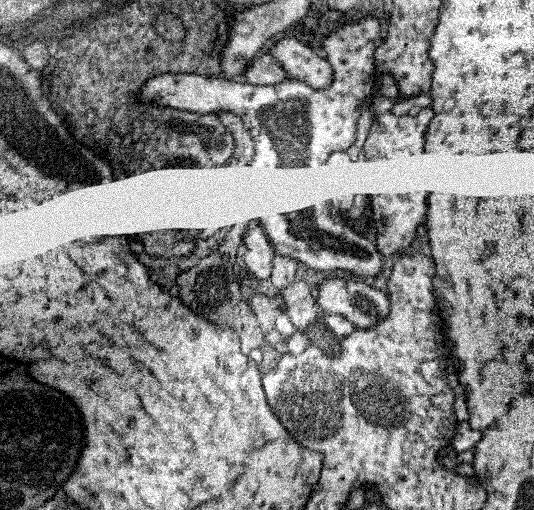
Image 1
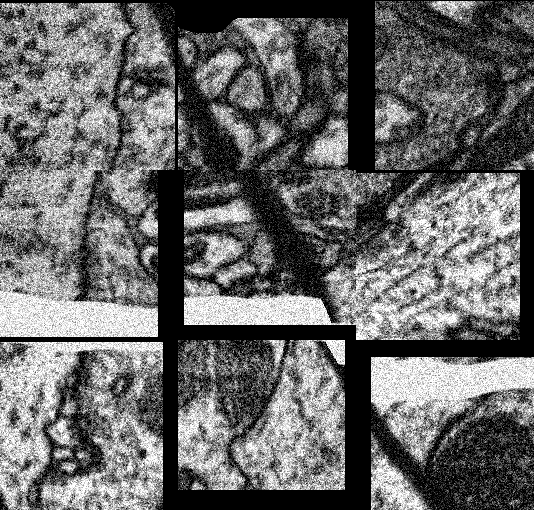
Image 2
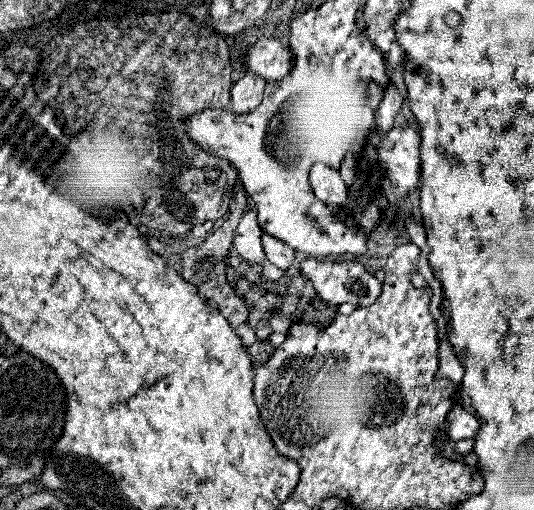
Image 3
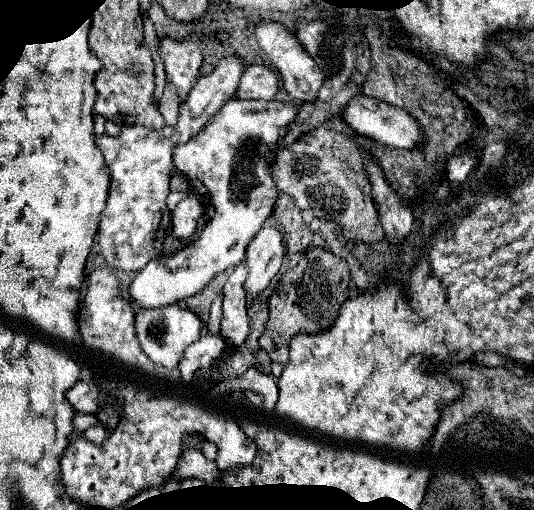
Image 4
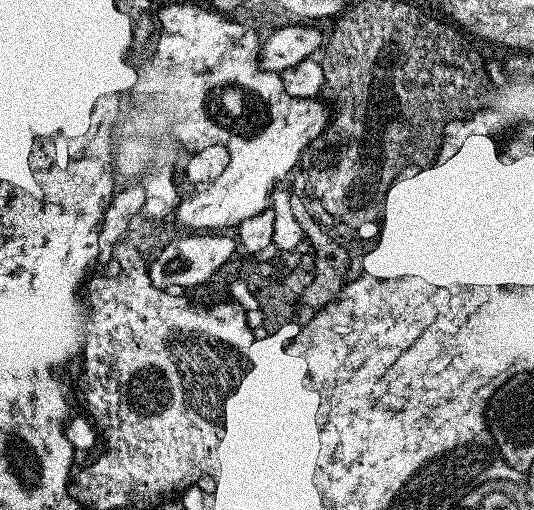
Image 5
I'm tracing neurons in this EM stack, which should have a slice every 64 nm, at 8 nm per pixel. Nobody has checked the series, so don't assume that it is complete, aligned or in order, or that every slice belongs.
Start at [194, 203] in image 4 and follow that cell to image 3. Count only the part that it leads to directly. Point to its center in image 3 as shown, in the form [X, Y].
[328, 185]

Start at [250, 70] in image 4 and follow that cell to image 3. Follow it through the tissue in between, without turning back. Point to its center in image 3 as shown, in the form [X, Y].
[249, 93]

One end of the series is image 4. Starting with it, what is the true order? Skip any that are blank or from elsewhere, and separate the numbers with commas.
4, 2, 1, 3, 5

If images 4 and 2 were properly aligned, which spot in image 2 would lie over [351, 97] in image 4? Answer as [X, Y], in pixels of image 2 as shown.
[334, 117]

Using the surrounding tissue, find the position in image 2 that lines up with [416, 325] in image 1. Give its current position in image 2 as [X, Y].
[115, 269]

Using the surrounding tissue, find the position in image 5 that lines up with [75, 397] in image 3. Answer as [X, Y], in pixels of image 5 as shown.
[465, 404]

